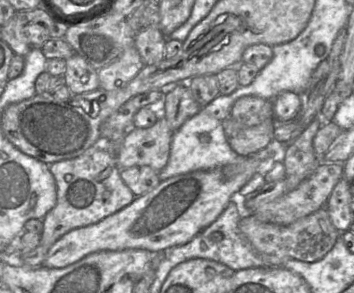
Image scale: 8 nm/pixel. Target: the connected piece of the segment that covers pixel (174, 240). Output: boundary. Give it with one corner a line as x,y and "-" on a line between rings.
247,156
233,164
210,170
193,171
163,180
153,190
137,196
131,204
116,213
105,217
97,223
75,228
61,236
49,249
43,265
49,268
64,268
99,251
144,249
158,253
184,245
212,224
226,209
232,196
240,192
242,187
256,173
264,176
273,167
275,162
276,159
274,157
258,160

